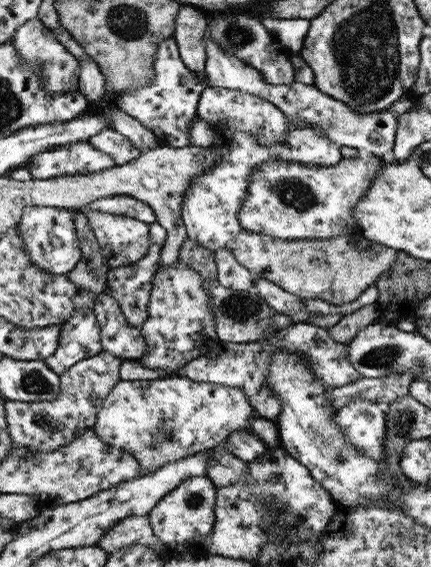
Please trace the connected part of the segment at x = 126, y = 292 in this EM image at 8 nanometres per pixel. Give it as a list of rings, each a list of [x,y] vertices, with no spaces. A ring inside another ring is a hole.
[[[152,244],[146,256],[134,264],[109,269],[107,293],[114,297],[130,326],[140,328],[147,320],[147,309],[161,248]]]

